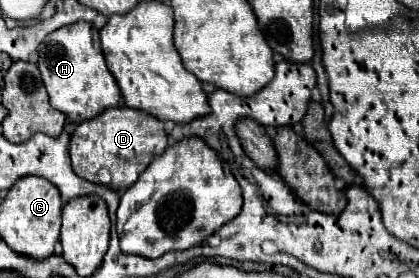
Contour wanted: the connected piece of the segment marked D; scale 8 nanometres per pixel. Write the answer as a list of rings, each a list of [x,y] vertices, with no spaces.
[[[123,106],[123,108],[109,108],[109,110],[101,112],[99,116],[81,122],[71,136],[69,156],[71,156],[73,170],[77,176],[81,176],[89,182],[113,188],[113,190],[127,190],[129,186],[133,186],[137,182],[141,170],[145,170],[155,156],[163,154],[167,150],[167,146],[169,146],[169,136],[165,132],[165,126],[161,120],[157,120],[151,114],[145,114],[141,110]]]

